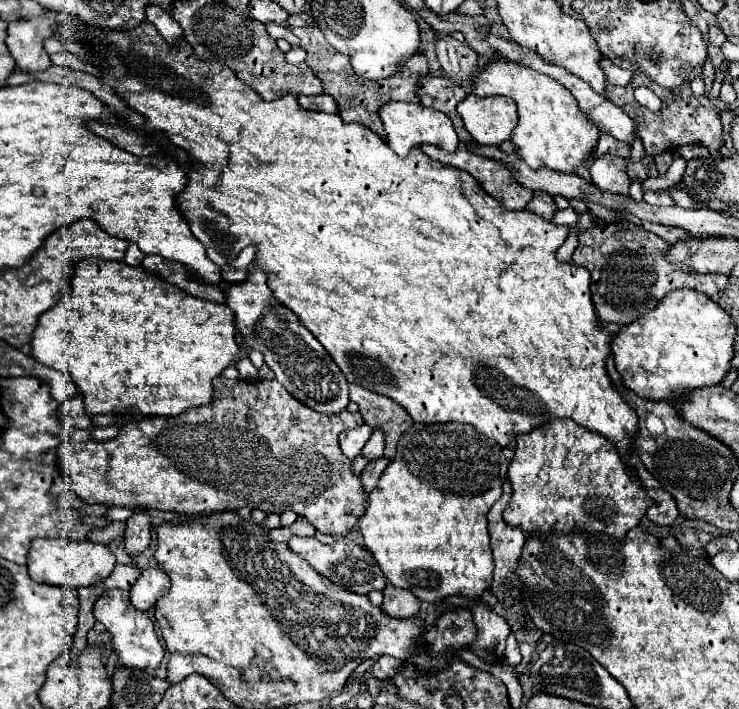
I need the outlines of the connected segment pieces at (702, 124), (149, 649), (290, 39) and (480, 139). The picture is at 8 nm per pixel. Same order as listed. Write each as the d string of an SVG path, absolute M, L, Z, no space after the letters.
M683 83L679 95L675 95L675 99L671 99L671 103L661 105L661 111L651 113L649 109L645 109L643 105L639 105L633 97L633 87L625 85L625 87L613 87L607 85L605 97L609 101L613 101L615 105L619 105L637 125L637 133L645 145L645 151L649 157L655 157L659 153L665 153L667 149L673 147L681 147L681 145L689 145L689 143L701 143L709 149L711 155L719 155L719 147L723 145L723 135L721 135L721 119L717 115L717 109L713 105L709 105L709 97L695 97L689 89L689 83Z
M109 589L105 591L93 605L93 615L97 621L101 621L107 631L113 635L113 651L119 653L119 663L125 667L137 667L137 669L155 669L163 659L163 647L159 643L159 637L155 635L155 625L149 619L147 613L137 611L129 603L129 591L125 589Z
M267 23L265 27L267 27L267 33L269 33L273 39L285 39L285 41L291 45L291 49L299 47L299 39L297 39L291 31L287 31L287 29L279 27L277 23Z
M467 95L467 99L463 99L457 105L457 113L463 119L465 129L481 145L501 145L503 141L507 141L511 137L511 133L517 125L517 105L509 97L483 97L483 99L479 99L475 95Z

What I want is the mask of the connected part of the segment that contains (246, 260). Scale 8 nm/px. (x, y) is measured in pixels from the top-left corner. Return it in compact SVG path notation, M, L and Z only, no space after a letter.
M249 245L249 247L245 247L245 249L237 255L237 259L235 259L231 265L249 265L249 267L251 267L253 261L255 261L255 247Z

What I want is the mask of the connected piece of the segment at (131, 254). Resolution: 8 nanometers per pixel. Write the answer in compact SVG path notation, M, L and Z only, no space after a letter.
M130 244L127 249L124 262L129 266L139 266L142 263L145 254L135 244Z

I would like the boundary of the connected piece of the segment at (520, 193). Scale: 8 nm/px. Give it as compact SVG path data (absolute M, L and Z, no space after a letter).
M423 143L421 149L431 159L457 167L457 169L463 169L469 175L473 175L479 181L479 185L491 197L495 197L499 203L503 203L503 207L507 207L509 211L525 209L527 201L531 201L531 197L533 197L533 191L529 191L521 183L517 183L513 177L513 171L509 171L503 163L499 163L495 159L485 159L479 155L473 155L467 149L457 149L453 153L447 153L447 151L443 151L439 147L431 147L427 143Z

